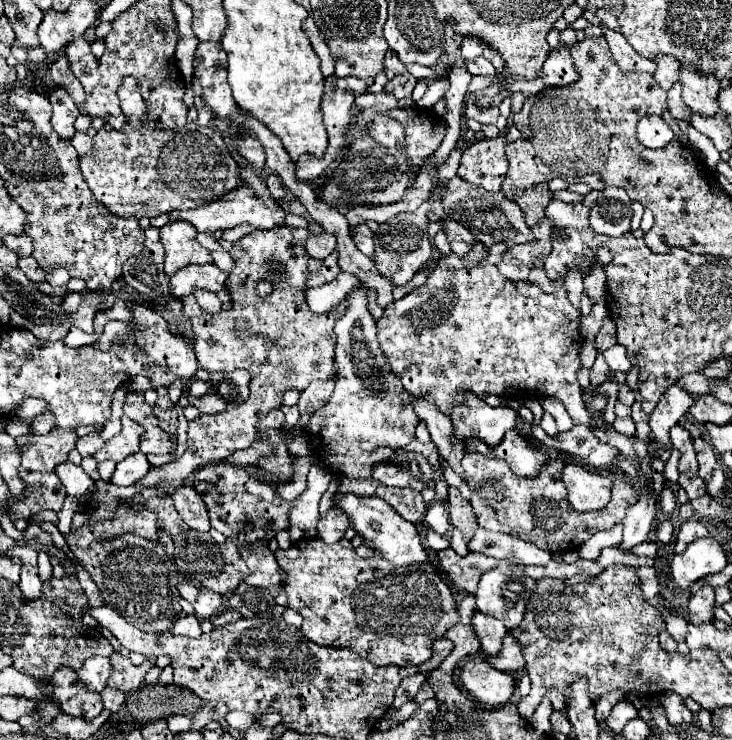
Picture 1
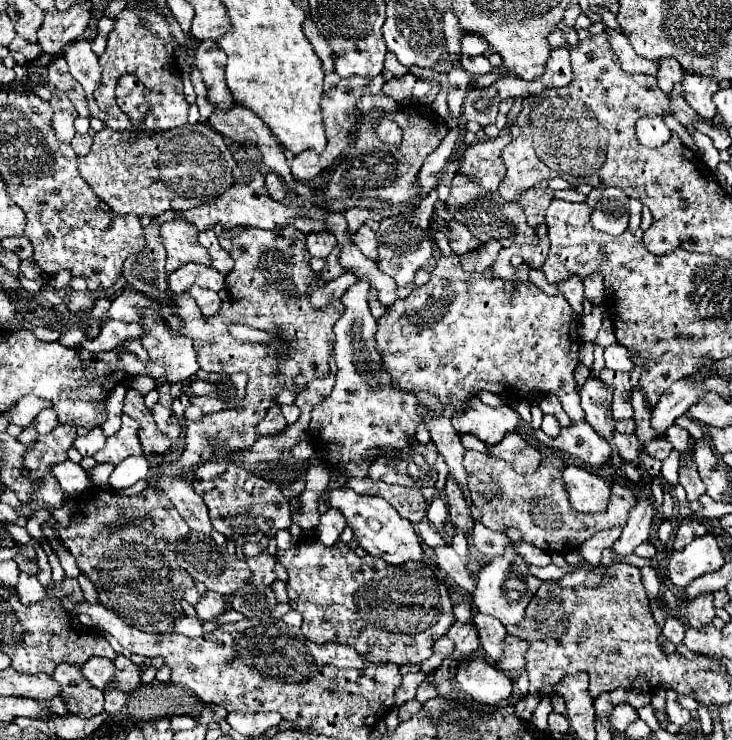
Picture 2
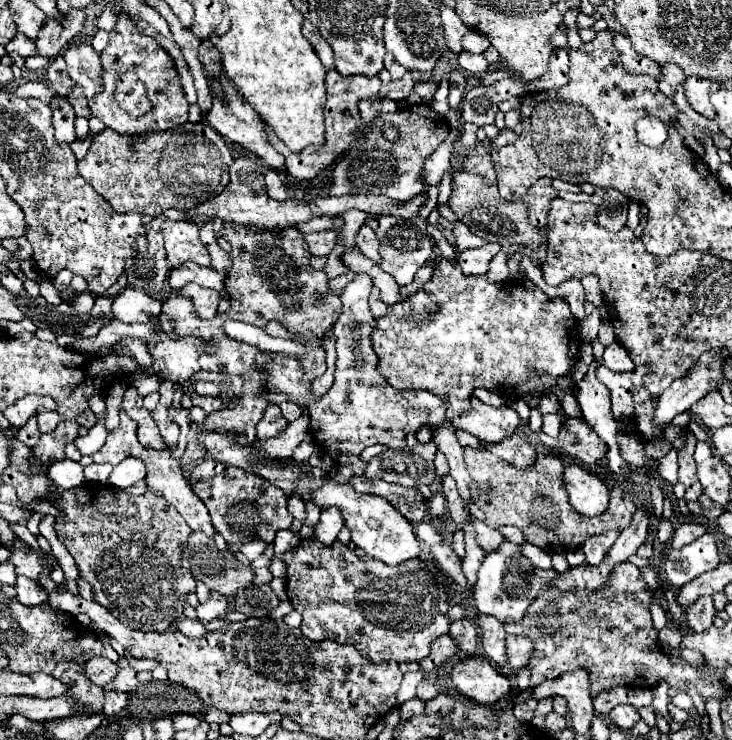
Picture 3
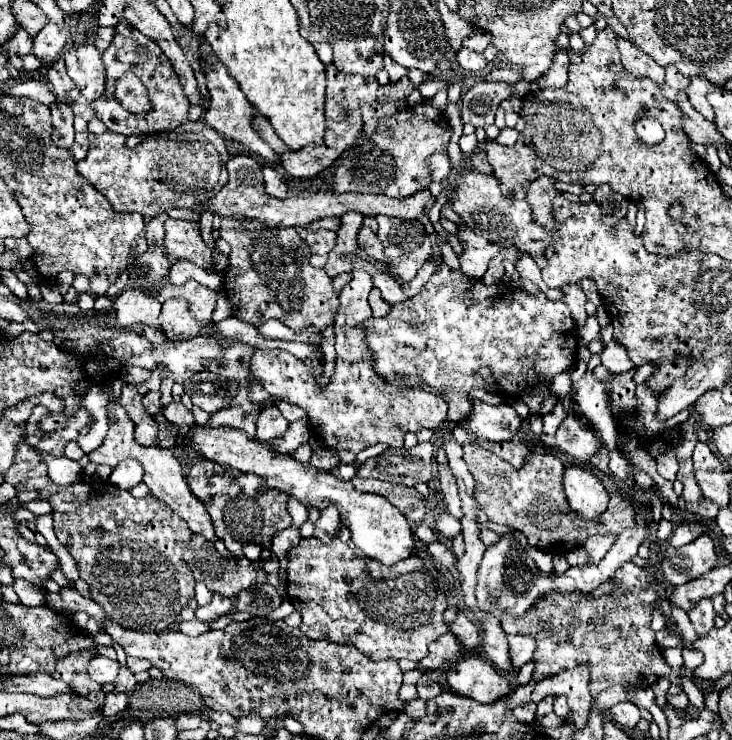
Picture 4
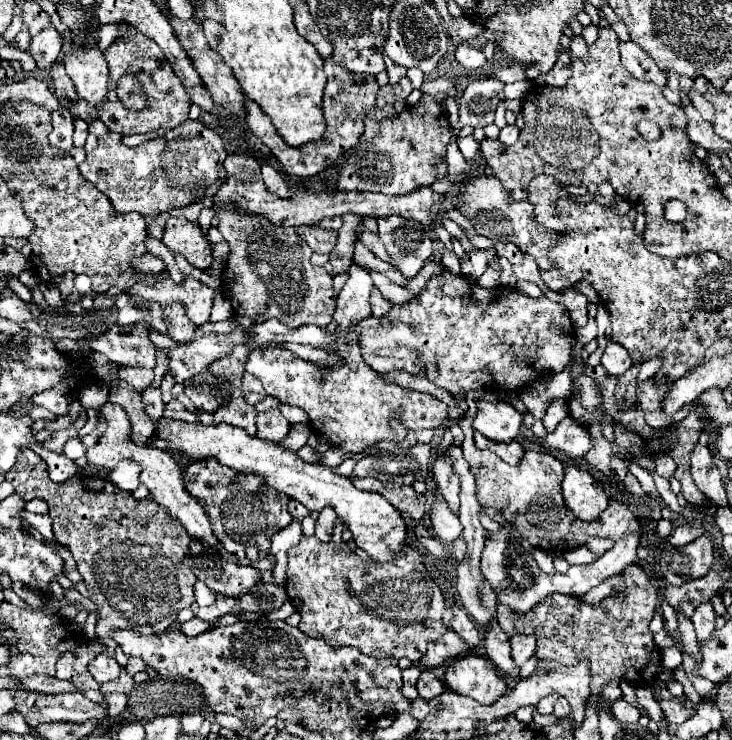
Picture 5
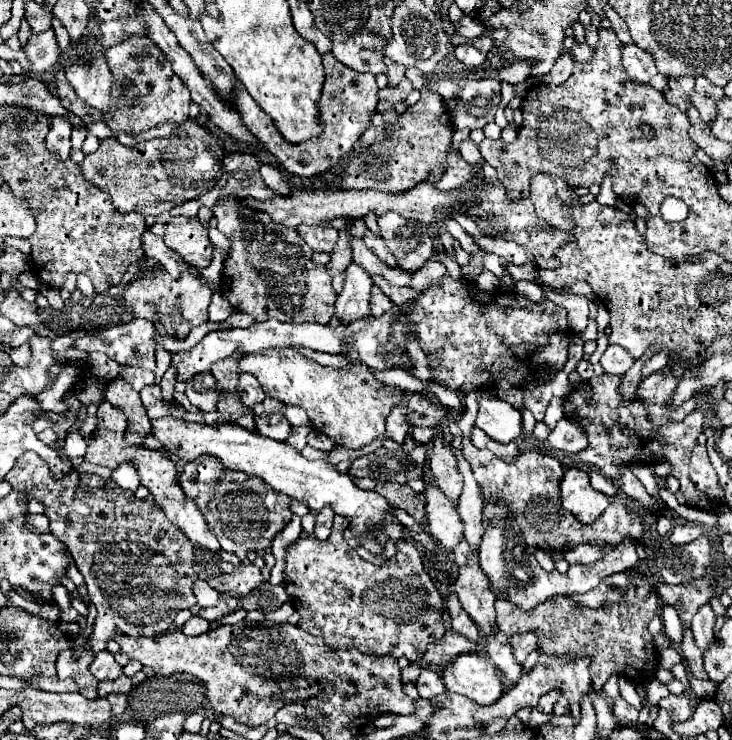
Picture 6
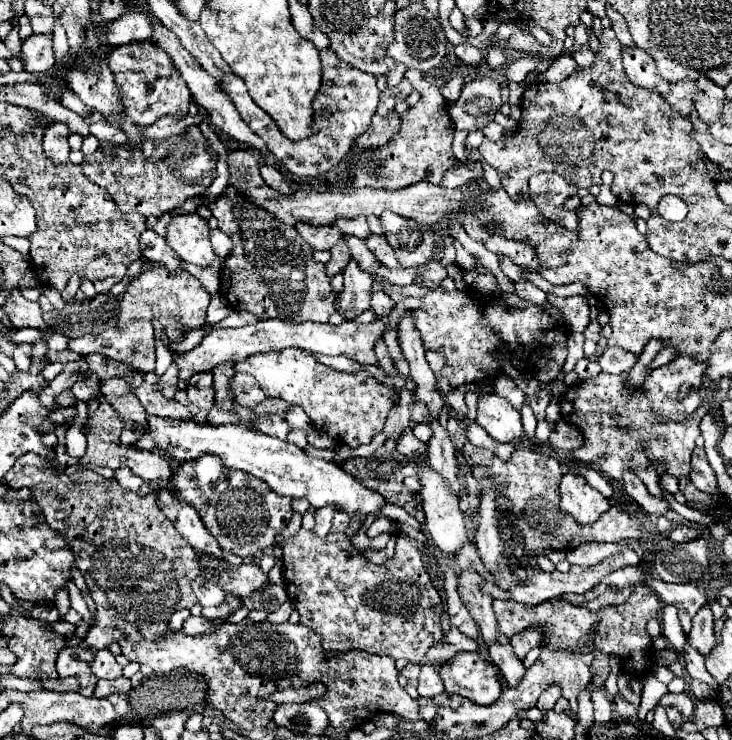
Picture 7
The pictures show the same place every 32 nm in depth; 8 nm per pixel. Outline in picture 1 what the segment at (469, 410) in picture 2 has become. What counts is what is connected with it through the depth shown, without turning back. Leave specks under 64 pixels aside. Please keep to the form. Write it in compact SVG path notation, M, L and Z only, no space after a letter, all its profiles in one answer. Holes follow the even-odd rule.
M466 392L464 404L458 404L456 408L452 408L452 414L450 414L452 426L454 426L454 430L452 430L452 442L460 442L464 446L466 440L470 440L470 436L472 436L472 438L478 438L482 442L488 442L488 446L500 444L502 436L516 426L516 416L518 416L516 410L512 410L508 406L496 406L494 408L494 406L488 406L476 394Z

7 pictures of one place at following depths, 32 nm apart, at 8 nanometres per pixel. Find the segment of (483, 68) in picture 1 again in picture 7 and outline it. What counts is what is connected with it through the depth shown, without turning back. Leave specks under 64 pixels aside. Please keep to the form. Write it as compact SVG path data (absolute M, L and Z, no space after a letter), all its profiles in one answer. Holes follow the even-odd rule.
M468 42L456 46L456 56L458 56L466 66L474 66L474 64L480 64L480 62L484 60L484 54L482 54L478 48L474 48L472 44L468 44Z

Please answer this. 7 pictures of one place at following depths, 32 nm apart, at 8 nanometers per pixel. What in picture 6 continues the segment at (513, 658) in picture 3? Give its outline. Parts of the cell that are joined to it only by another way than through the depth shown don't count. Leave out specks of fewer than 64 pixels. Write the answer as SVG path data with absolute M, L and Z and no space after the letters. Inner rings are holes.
M526 632L526 634L514 634L510 638L510 644L512 644L512 654L516 656L518 664L524 664L524 660L528 658L528 654L532 650L536 650L536 634L534 632Z

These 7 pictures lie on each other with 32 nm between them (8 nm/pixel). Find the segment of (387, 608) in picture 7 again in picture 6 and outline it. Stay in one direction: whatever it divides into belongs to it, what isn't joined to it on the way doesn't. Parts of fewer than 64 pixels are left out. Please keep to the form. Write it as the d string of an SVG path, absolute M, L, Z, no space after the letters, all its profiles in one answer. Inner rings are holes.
M334 518L328 540L318 540L302 532L300 540L288 548L284 588L300 614L300 628L324 638L330 648L358 648L372 656L394 656L418 662L426 646L438 642L446 628L442 624L444 600L432 578L426 574L418 548L400 542L396 558L374 566L364 562L344 540L348 520Z

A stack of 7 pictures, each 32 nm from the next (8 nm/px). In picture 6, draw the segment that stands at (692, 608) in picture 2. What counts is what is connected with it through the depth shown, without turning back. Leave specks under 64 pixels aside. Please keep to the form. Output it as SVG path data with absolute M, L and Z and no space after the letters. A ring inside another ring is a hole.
M710 604L700 606L700 610L692 618L692 632L698 648L704 650L714 642L714 622L716 622L716 616L712 606Z

